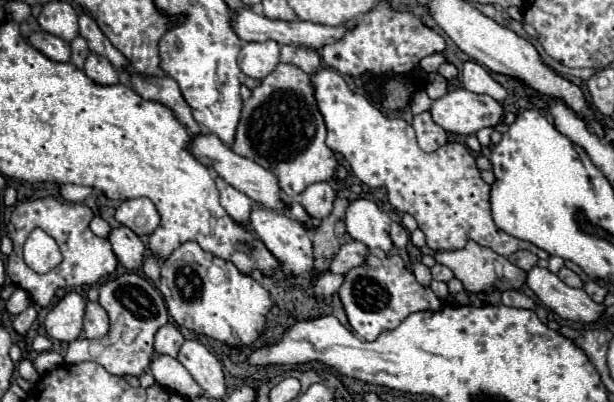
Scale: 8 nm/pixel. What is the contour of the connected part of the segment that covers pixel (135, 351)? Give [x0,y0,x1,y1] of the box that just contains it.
[65,272,169,376]

